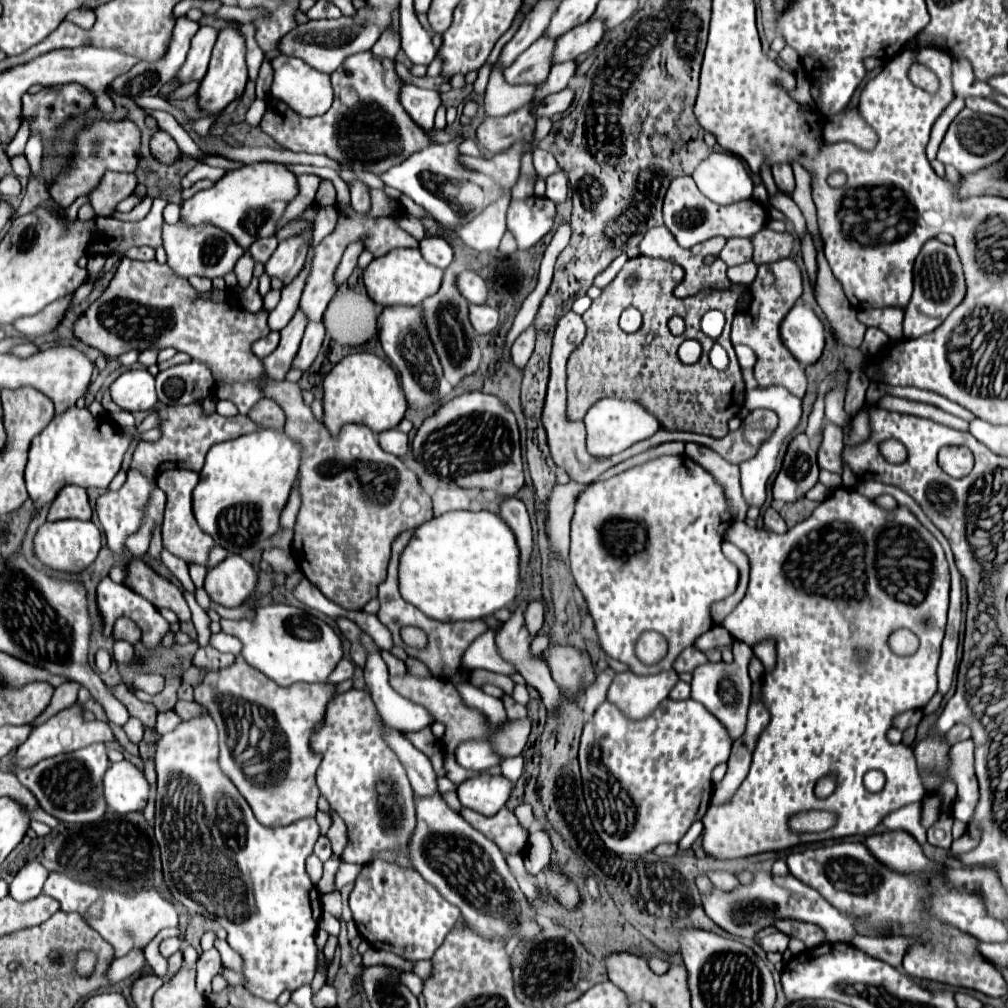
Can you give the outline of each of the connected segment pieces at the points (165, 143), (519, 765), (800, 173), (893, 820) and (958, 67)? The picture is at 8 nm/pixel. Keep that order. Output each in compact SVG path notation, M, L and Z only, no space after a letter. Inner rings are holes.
M156 133L150 141L150 147L152 147L154 157L162 163L172 163L172 161L180 159L178 157L178 145L168 133Z
M510 757L508 761L504 761L502 763L502 773L508 777L508 779L512 779L512 781L518 781L518 777L521 777L523 773L524 767L524 759L523 757Z
M798 163L791 164L794 179L796 179L796 187L792 191L792 199L794 203L800 207L800 211L804 213L806 217L806 223L808 223L808 229L814 237L814 245L818 247L820 245L820 239L816 235L818 231L818 223L816 223L816 207L814 207L814 201L812 201L812 189L810 189L810 175L808 172Z
M912 803L892 812L890 819L882 821L888 829L910 833L920 845L926 843L926 829L922 825L921 803Z
M966 59L952 61L952 75L954 75L954 93L956 97L992 97L992 87L982 83L974 77L972 67Z

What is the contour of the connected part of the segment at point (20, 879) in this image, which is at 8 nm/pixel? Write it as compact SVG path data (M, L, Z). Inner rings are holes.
M32 861L32 863L24 865L12 879L10 895L20 903L30 901L42 893L46 877L48 877L48 869L42 863Z

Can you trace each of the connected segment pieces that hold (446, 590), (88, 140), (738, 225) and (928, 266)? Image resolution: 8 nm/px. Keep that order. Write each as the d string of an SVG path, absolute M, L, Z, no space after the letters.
M448 511L440 517L434 517L414 531L414 537L410 539L408 547L400 555L400 593L402 593L402 597L406 601L410 601L414 607L418 607L422 613L426 613L428 617L438 619L438 621L472 621L472 619L482 619L482 617L494 615L498 609L506 609L516 601L518 589L520 589L520 547L516 543L516 535L500 515L490 513L490 511Z
M122 121L122 123L96 123L94 127L80 131L78 139L76 139L76 159L72 163L72 169L58 177L56 183L50 187L52 197L66 209L70 207L80 195L86 195L88 191L92 191L100 177L104 175L104 171L124 171L124 173L132 173L138 165L138 151L140 147L140 131L134 123L130 121Z
M678 177L670 183L668 193L664 197L664 225L670 229L670 233L676 237L678 245L684 249L694 247L696 243L702 243L710 237L722 235L726 239L732 237L754 237L758 231L762 231L768 223L768 213L766 209L756 203L754 199L738 201L732 205L716 205L710 199L706 199L692 177Z
M930 239L914 263L914 288L912 299L906 305L904 337L916 339L932 333L962 303L962 297L966 297L966 279L956 249L938 239Z

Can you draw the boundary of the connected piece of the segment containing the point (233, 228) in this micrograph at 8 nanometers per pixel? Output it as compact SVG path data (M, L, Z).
M252 163L242 169L226 173L220 181L216 181L210 189L198 191L190 201L182 203L180 221L186 225L204 225L210 223L222 231L226 231L238 245L244 249L239 259L239 286L246 289L253 278L254 259L250 255L250 245L258 237L274 235L276 221L282 217L286 205L298 193L296 177L280 163Z

